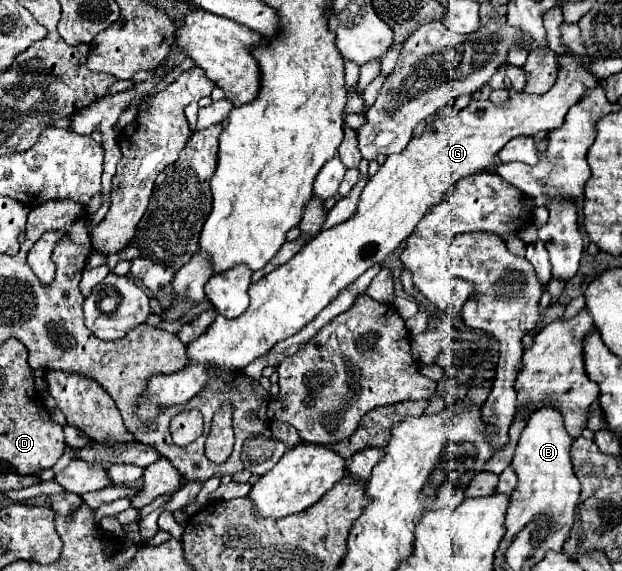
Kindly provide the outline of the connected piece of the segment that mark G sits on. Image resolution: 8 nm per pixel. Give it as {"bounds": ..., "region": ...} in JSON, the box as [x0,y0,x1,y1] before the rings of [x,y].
{"bounds":[137,23,599,423],"region":[[[563,23],[559,31],[565,53],[557,57],[559,75],[547,93],[513,93],[507,103],[501,105],[473,99],[455,117],[441,117],[427,123],[419,139],[413,137],[401,153],[389,155],[381,169],[367,181],[351,219],[321,231],[291,261],[253,283],[249,287],[251,305],[247,311],[235,319],[219,315],[201,337],[187,345],[187,365],[181,371],[149,377],[137,401],[137,417],[141,423],[155,423],[163,409],[193,399],[219,371],[241,371],[279,341],[299,333],[339,295],[339,291],[347,289],[369,267],[393,253],[411,235],[423,215],[447,195],[449,187],[469,175],[487,171],[507,141],[563,125],[569,107],[579,103],[583,93],[591,91],[591,87],[597,87],[599,79],[585,67],[593,57],[587,55],[587,47],[583,47],[579,23]]]}

